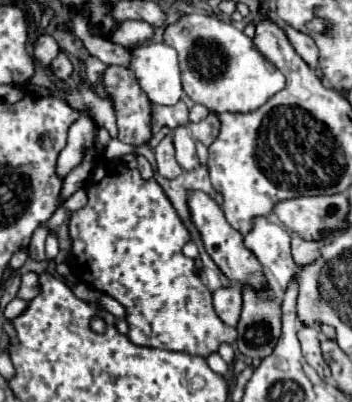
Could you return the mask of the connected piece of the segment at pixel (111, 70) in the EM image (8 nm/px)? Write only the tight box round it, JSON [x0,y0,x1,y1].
[105,67,151,145]

